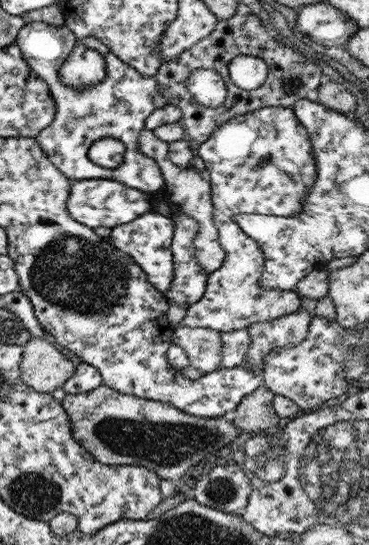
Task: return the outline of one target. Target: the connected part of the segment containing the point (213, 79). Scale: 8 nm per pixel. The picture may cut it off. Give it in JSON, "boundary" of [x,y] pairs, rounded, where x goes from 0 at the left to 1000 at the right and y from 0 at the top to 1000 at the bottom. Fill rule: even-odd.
{"boundary":[[[588,132],[512,136],[507,161],[512,161],[512,172],[542,193],[550,191],[561,198],[599,194],[610,187],[610,180],[615,180],[610,149]]]}

